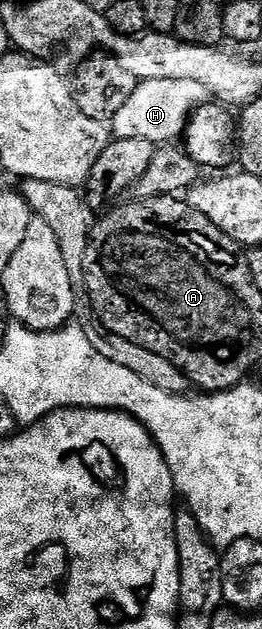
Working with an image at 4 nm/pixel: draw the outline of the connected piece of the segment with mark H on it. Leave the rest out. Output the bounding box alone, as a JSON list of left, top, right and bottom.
[110,80,209,146]

